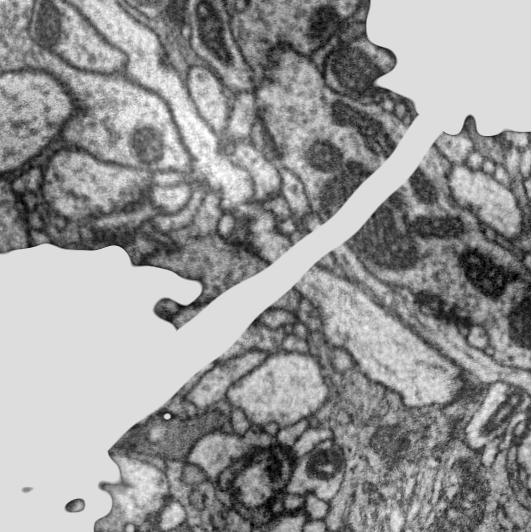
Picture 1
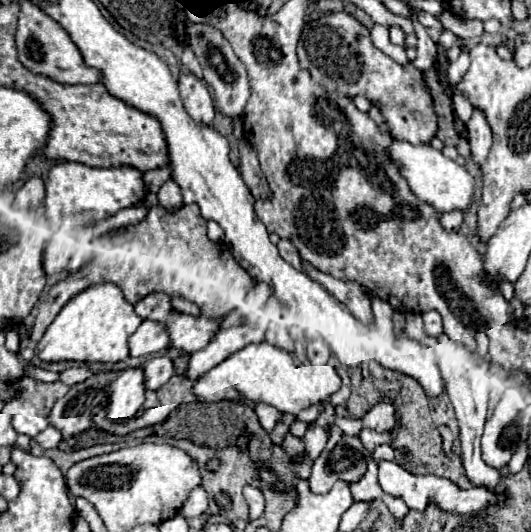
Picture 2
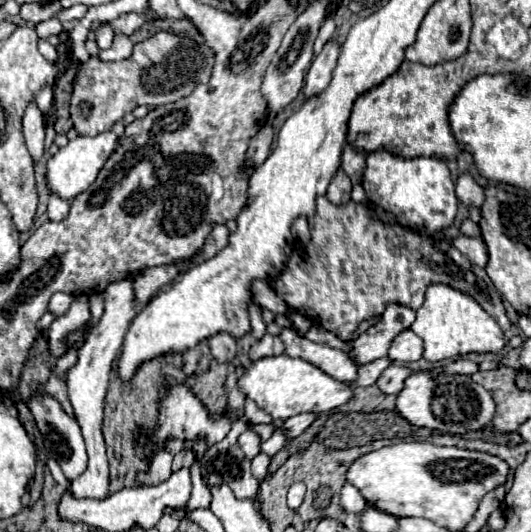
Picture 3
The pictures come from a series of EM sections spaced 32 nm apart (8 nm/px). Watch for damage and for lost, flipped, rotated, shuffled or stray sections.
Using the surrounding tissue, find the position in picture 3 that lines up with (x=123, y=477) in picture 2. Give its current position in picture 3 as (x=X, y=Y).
(x=449, y=471)

